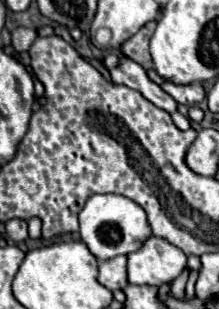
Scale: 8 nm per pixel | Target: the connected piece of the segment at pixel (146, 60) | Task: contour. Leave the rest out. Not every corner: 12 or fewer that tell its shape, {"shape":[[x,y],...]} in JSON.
{"shape":[[156,21],[146,23],[120,55],[136,61],[146,71],[152,69],[148,41]]}

